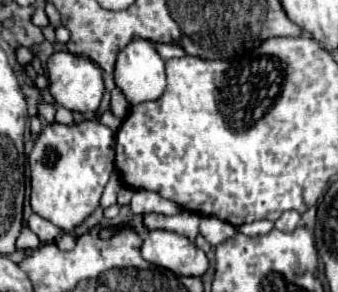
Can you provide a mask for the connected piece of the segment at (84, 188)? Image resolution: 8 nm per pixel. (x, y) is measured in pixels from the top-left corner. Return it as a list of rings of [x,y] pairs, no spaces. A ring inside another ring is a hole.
[[[99,120],[75,126],[47,124],[29,154],[31,208],[35,214],[57,222],[63,232],[75,230],[99,206],[101,192],[115,168],[115,132]]]

